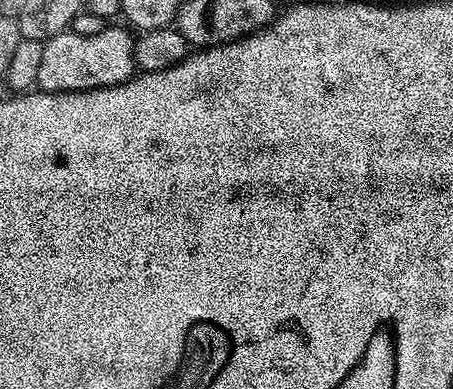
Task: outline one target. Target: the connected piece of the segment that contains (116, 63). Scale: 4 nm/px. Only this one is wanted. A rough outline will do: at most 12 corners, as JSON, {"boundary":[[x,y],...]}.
{"boundary":[[109,25],[43,43],[37,87],[88,91],[136,74],[136,36]]}

